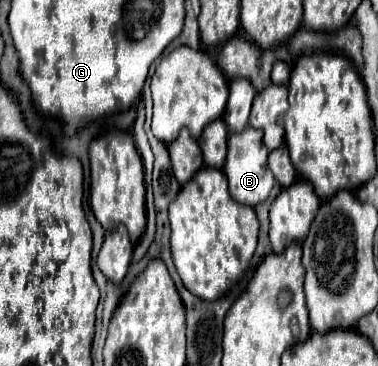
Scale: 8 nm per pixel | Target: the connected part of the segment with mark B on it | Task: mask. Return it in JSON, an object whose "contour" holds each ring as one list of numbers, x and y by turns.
{"contour":[[247,125,243,131,229,135,227,147,229,147,229,151,227,151,223,171,225,171,227,179,229,179,229,195,237,203,243,203,243,205,249,205,249,207,255,207,255,205,263,203,269,197,269,193,271,193,271,189,275,185,275,179,273,179,273,173,267,167,269,149,263,143,261,131]]}

